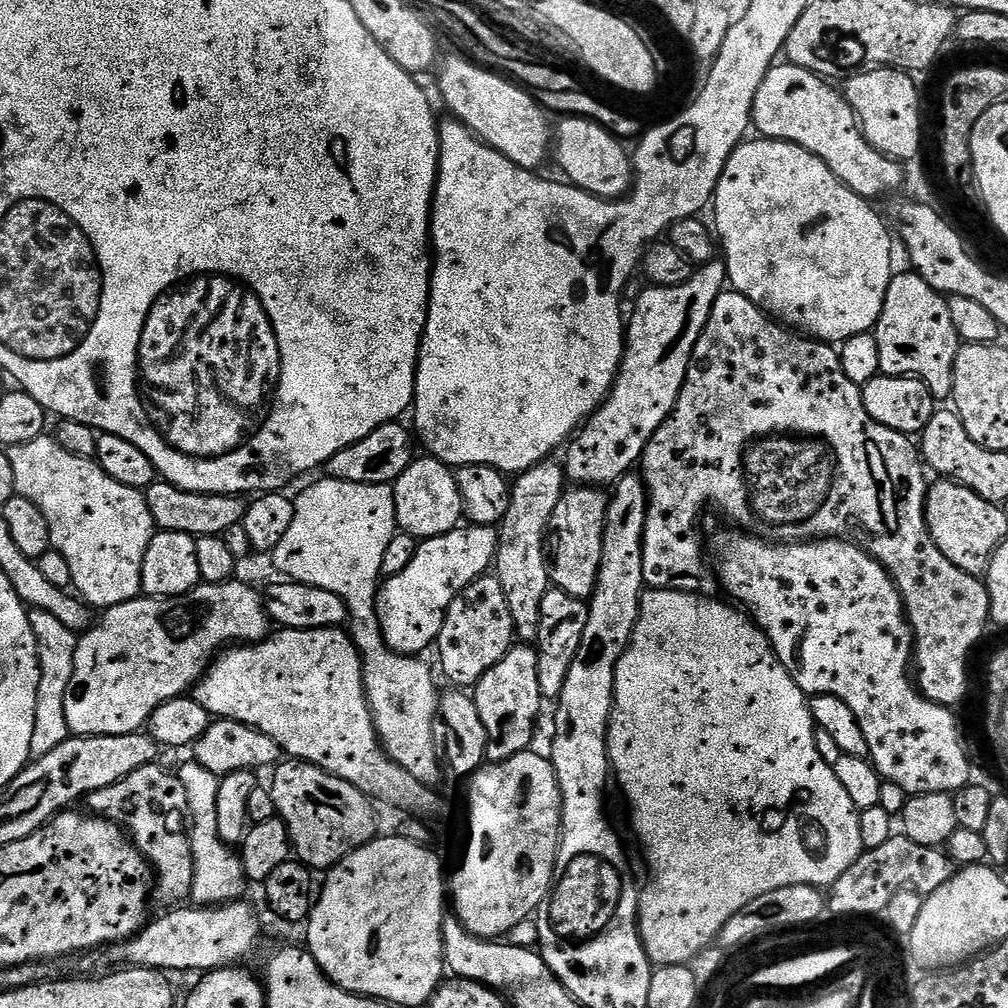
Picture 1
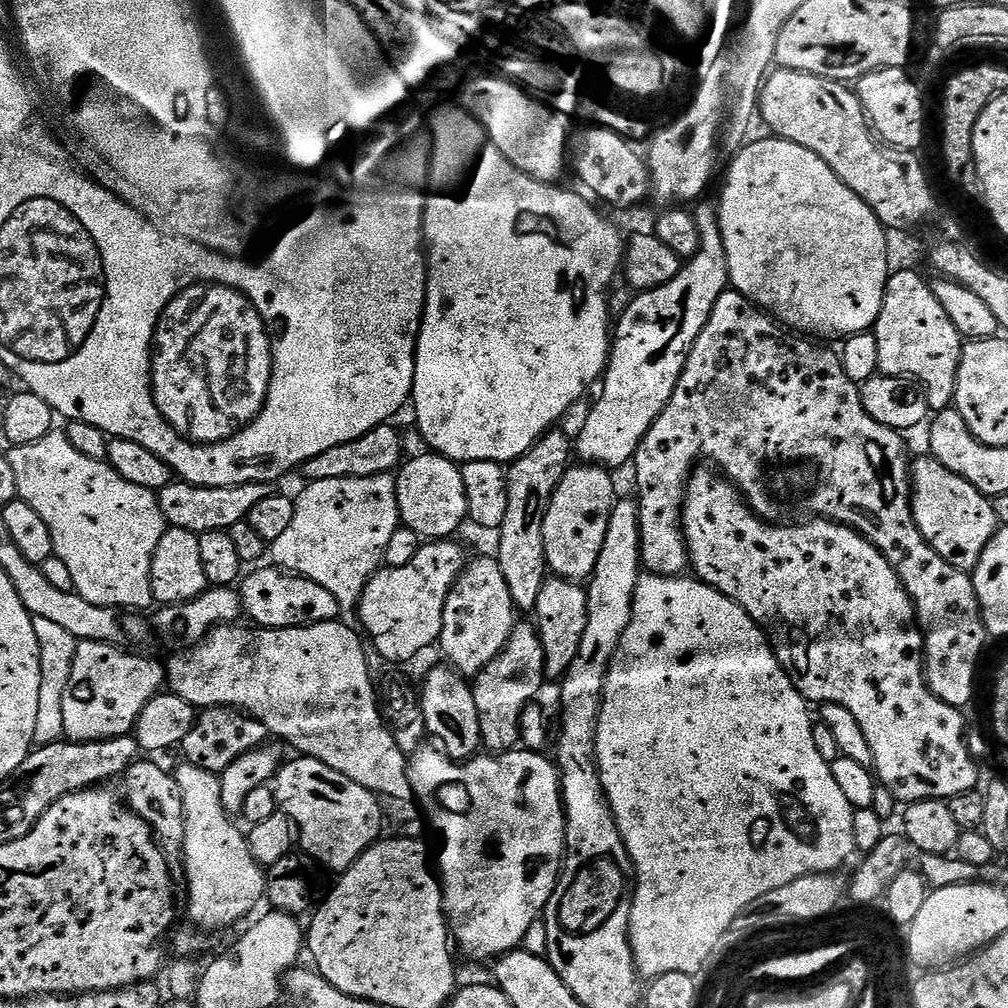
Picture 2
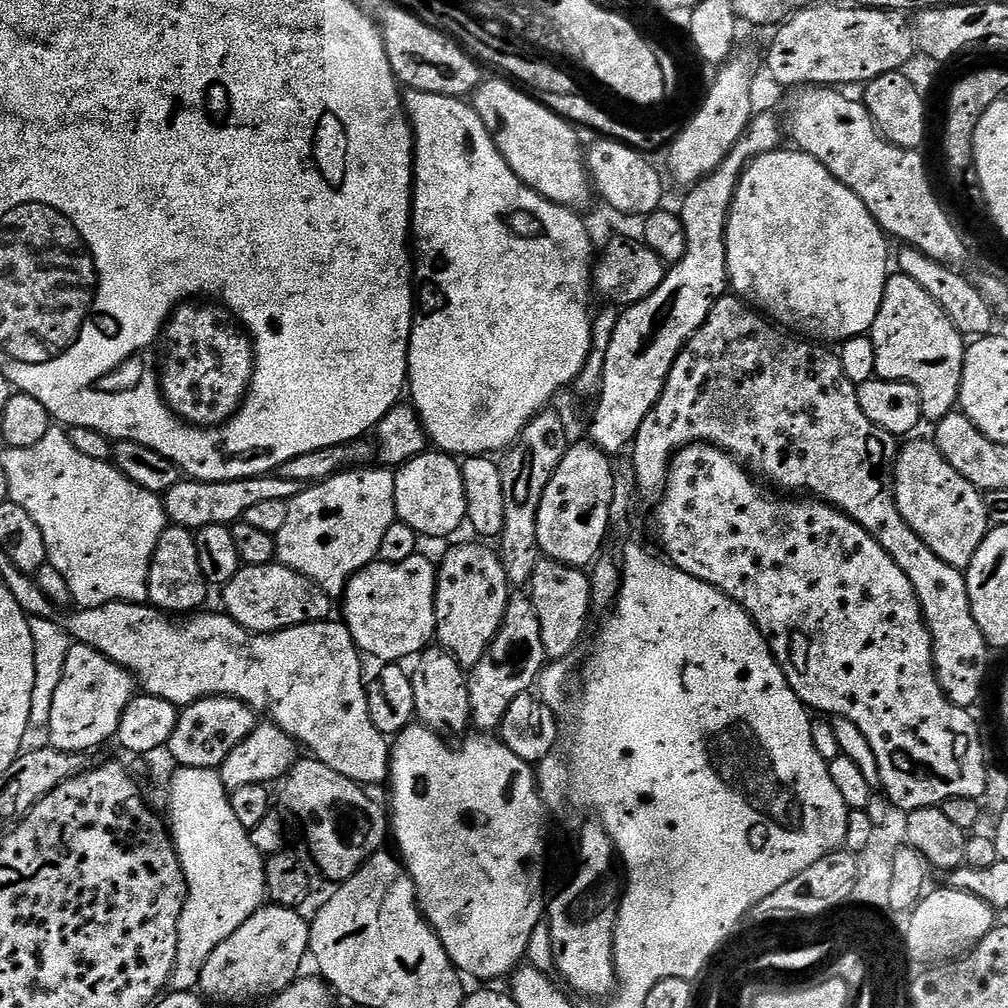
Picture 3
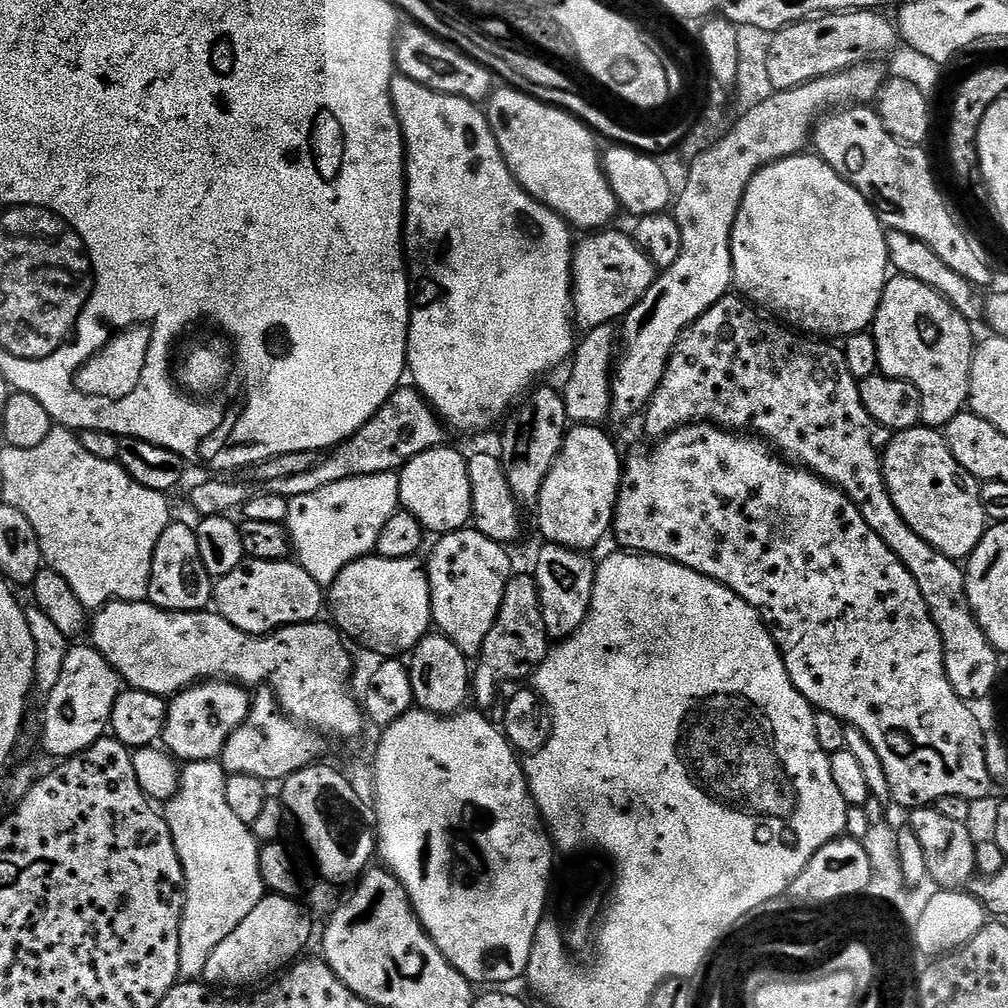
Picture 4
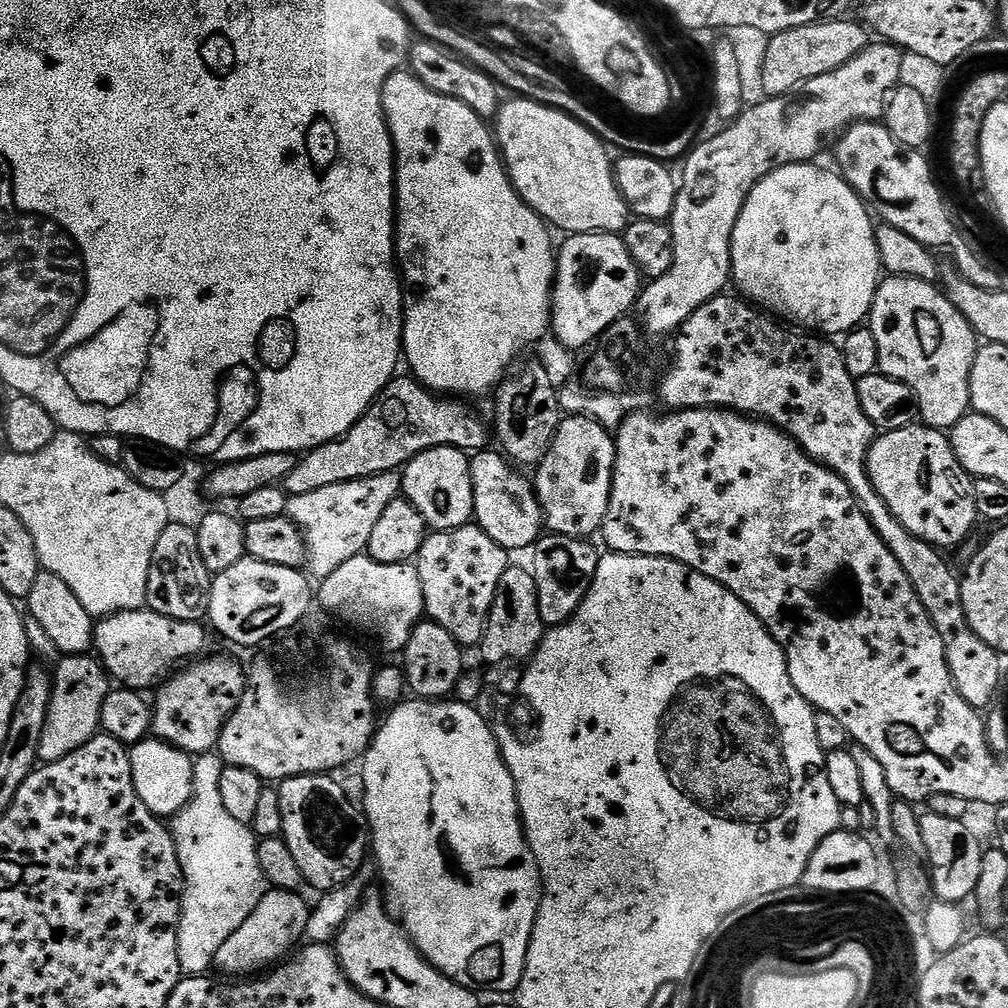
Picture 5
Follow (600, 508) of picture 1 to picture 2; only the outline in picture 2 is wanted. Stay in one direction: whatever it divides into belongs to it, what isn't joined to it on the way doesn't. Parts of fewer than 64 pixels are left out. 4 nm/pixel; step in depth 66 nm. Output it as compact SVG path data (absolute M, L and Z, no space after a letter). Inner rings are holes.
M581 463L579 467L569 467L550 498L542 526L542 542L548 567L559 579L584 582L591 577L594 566L598 566L598 554L602 554L602 542L606 542L606 526L610 526L610 514L616 505L618 493L616 484L612 481L613 473L609 469L585 463Z

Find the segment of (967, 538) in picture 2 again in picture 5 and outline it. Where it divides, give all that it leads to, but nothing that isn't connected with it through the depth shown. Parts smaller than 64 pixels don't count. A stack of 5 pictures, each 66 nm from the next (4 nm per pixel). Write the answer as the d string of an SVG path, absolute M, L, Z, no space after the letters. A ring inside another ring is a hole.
M913 422L907 428L877 435L868 448L868 477L894 518L902 522L902 526L911 536L925 540L933 548L947 550L962 543L971 534L972 527L978 524L972 493L973 477L968 475L965 468L960 467L951 439L939 428Z

